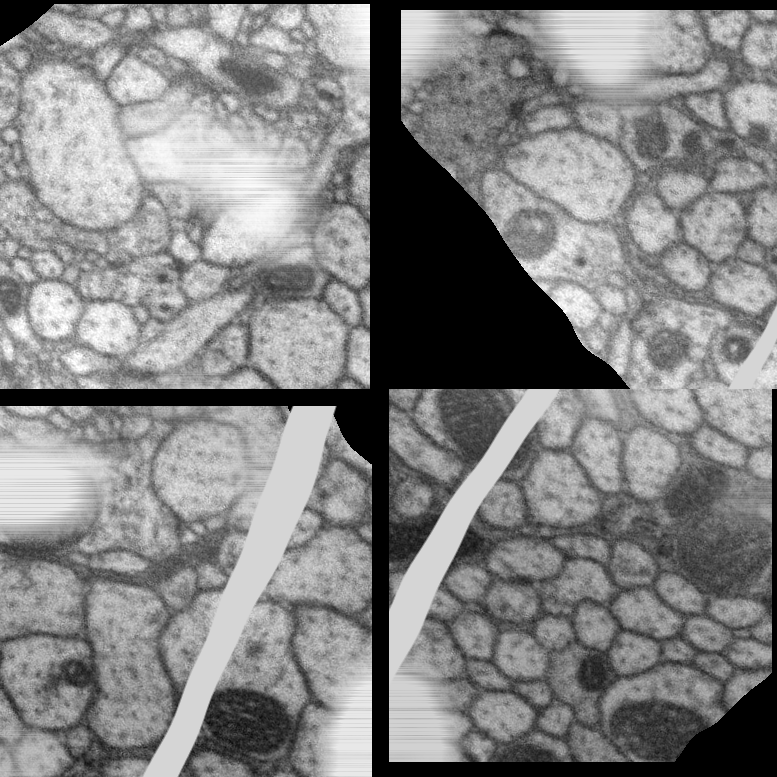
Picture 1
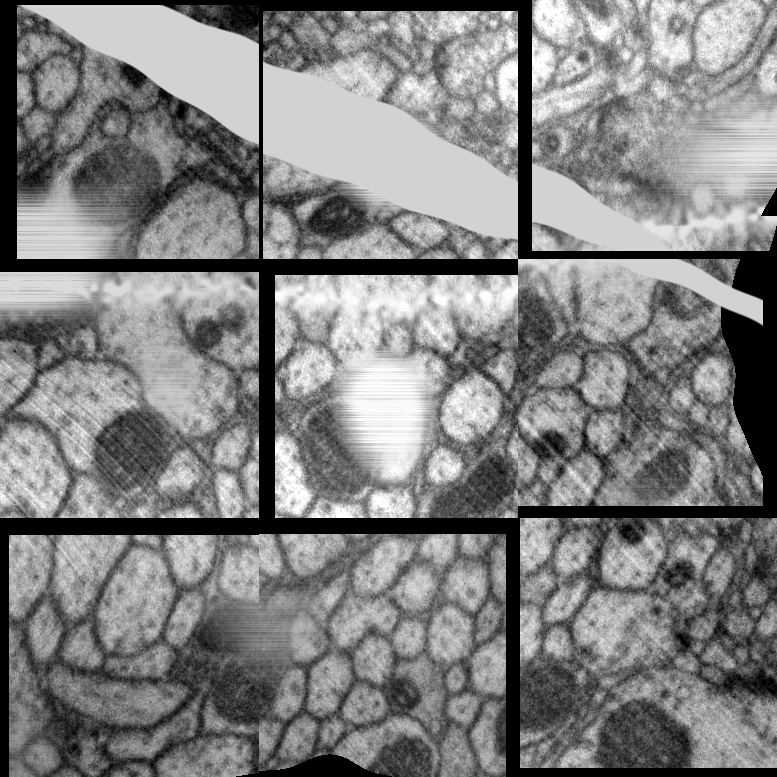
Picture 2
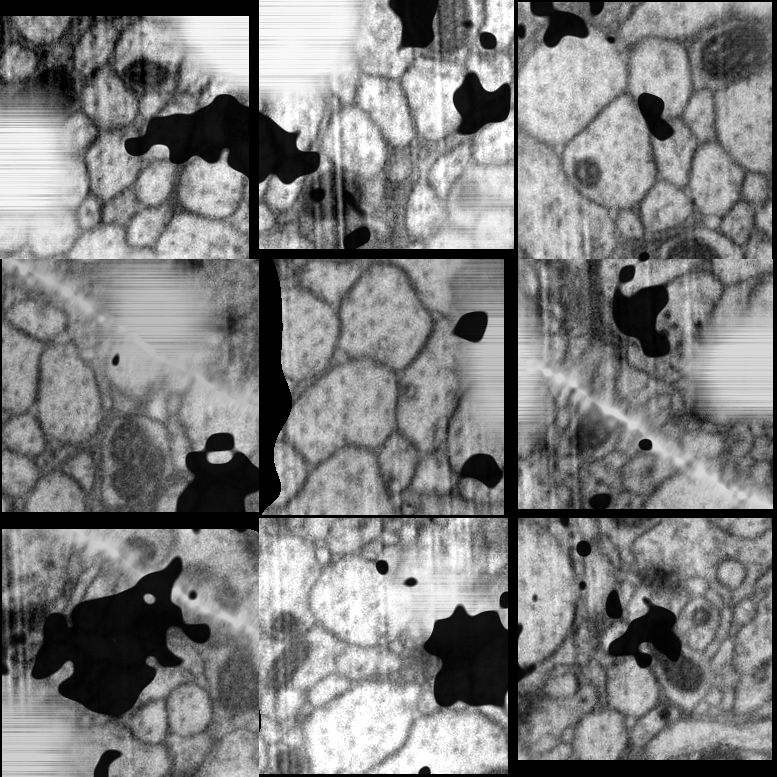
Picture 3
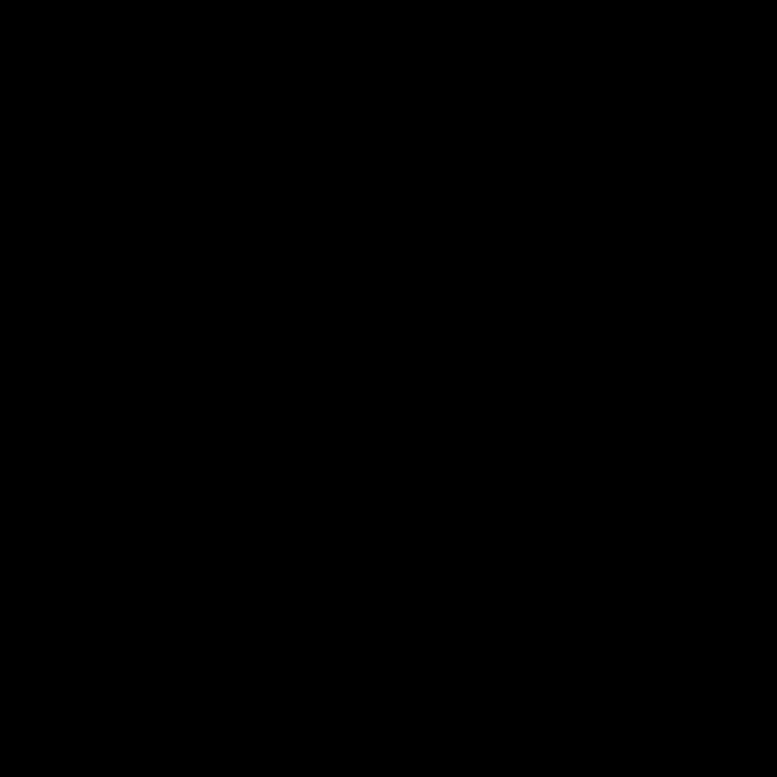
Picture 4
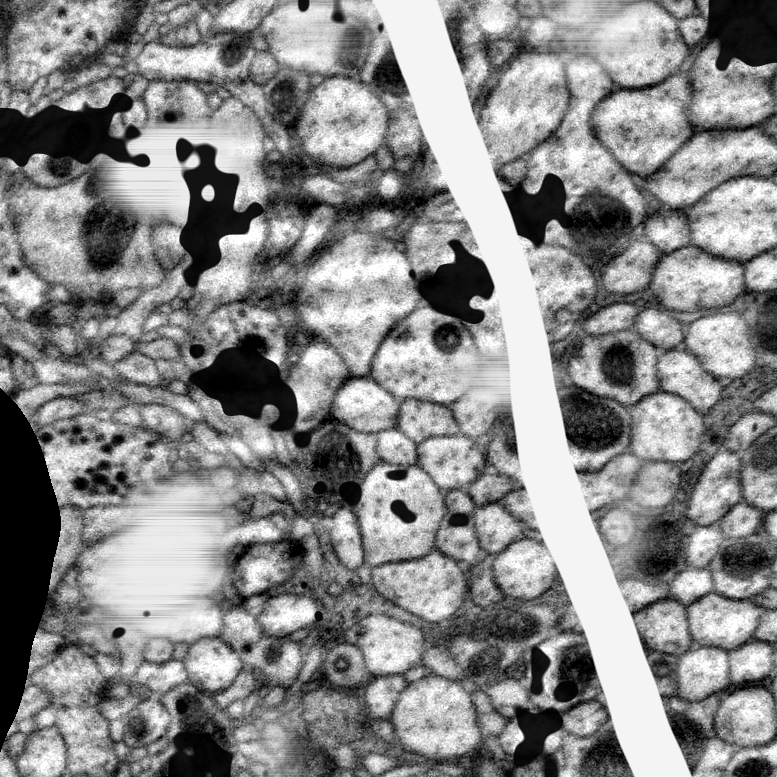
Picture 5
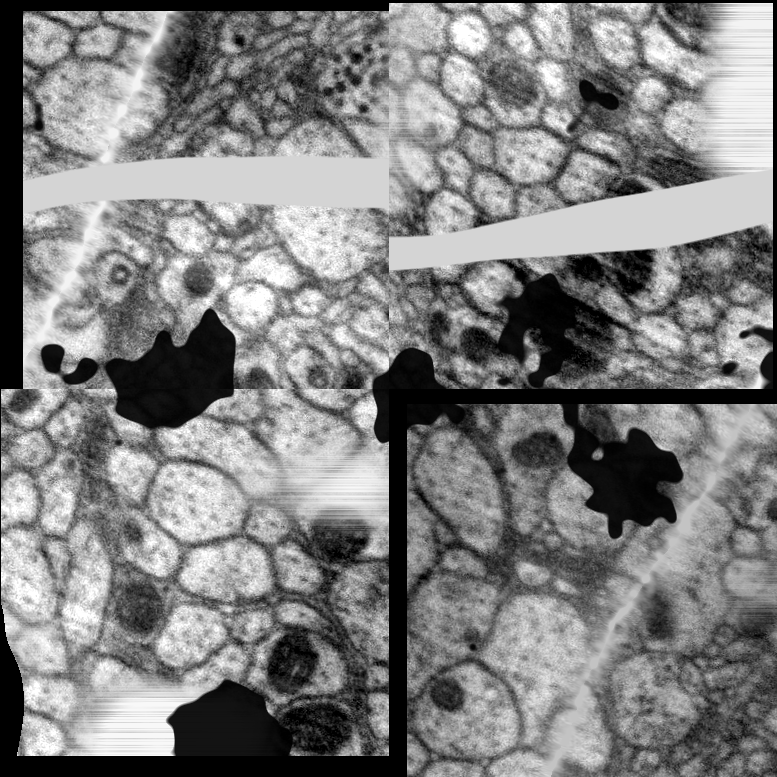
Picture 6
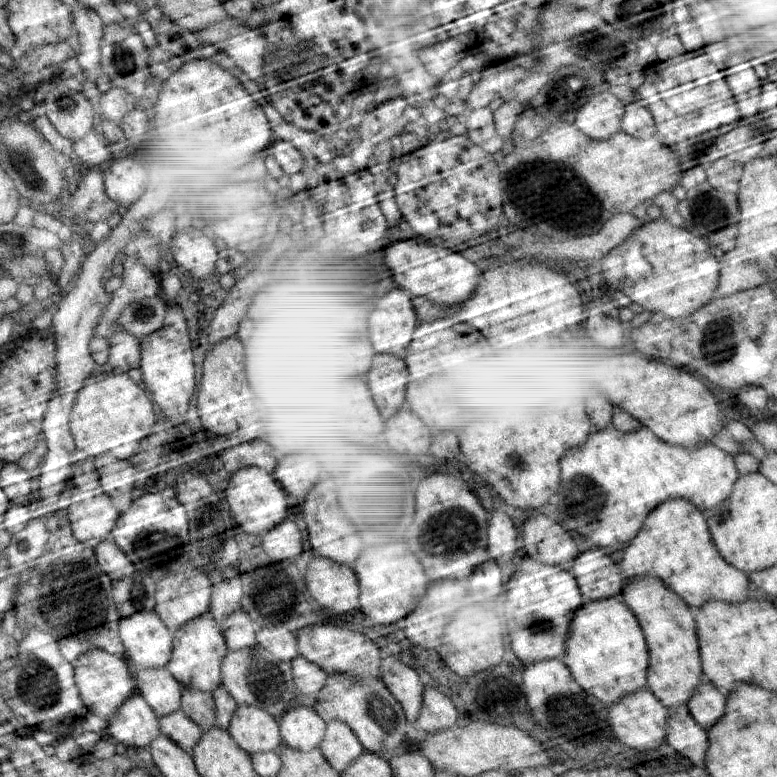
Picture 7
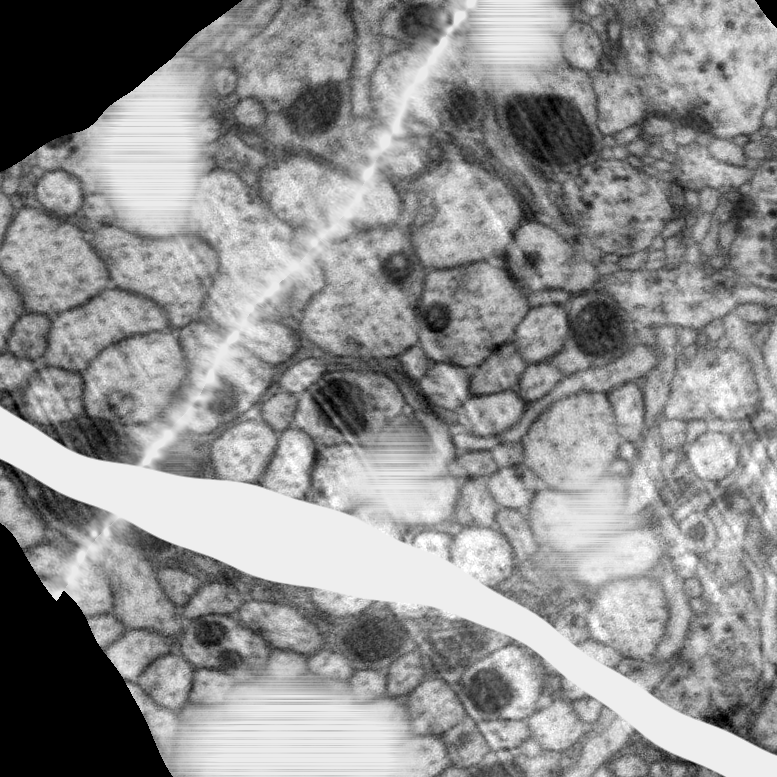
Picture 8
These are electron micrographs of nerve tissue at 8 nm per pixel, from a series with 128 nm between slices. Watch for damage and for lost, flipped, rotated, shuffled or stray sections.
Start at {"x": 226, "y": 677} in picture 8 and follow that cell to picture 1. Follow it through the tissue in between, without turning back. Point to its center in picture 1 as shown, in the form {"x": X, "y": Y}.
{"x": 595, "y": 626}

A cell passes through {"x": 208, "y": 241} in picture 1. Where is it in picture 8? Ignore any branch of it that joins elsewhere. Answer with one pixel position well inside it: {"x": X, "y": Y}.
{"x": 538, "y": 257}

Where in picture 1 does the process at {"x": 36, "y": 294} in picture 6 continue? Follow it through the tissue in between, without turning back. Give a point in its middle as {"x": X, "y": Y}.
{"x": 591, "y": 179}

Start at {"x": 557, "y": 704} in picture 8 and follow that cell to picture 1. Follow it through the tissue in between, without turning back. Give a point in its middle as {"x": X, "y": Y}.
{"x": 655, "y": 227}

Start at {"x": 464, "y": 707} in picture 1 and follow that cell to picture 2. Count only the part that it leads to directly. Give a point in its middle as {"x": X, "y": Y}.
{"x": 537, "y": 588}

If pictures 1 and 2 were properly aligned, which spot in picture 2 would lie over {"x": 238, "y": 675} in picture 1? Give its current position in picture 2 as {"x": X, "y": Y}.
{"x": 106, "y": 406}

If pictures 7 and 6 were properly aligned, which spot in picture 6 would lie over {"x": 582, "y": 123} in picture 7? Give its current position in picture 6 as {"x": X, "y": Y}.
{"x": 738, "y": 591}

